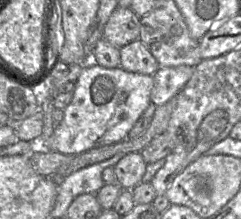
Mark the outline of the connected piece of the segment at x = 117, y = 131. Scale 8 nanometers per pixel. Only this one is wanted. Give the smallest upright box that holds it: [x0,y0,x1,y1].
[43,62,154,155]

